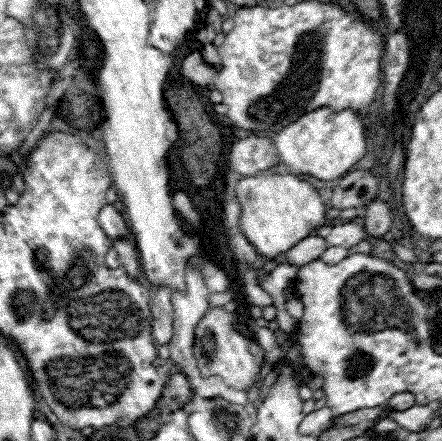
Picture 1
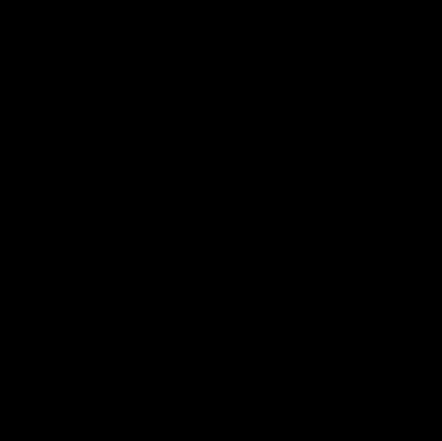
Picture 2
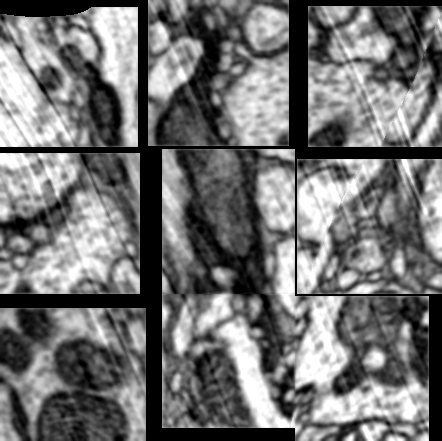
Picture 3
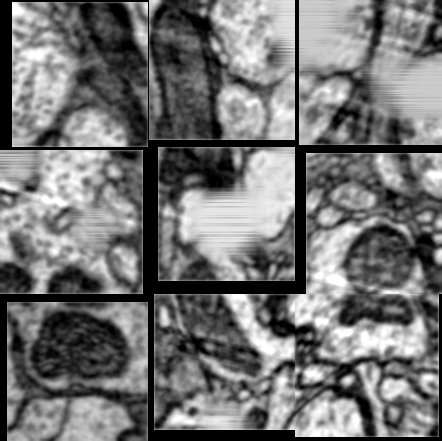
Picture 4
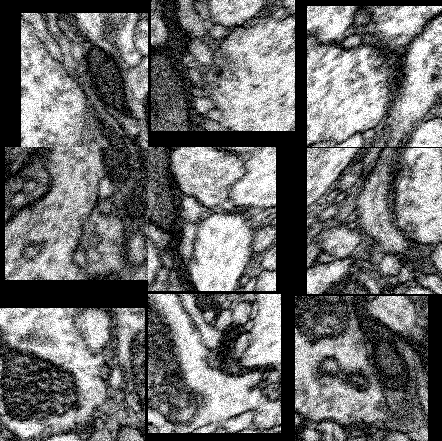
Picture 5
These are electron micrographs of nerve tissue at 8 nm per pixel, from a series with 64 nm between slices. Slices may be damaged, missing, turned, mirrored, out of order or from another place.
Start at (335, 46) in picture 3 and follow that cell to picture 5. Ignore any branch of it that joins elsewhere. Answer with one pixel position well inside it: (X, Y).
(329, 13)

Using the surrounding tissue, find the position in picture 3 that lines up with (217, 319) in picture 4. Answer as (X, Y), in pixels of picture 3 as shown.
(227, 388)

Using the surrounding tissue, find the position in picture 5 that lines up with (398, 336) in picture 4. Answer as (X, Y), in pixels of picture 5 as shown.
(359, 402)

